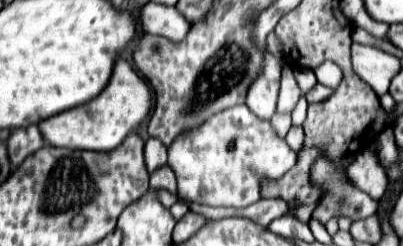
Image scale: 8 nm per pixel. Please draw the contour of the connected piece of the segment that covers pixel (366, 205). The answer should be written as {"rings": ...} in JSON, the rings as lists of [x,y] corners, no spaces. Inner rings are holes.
{"rings":[[[324,153],[322,155],[318,155],[316,157],[316,161],[312,163],[312,169],[310,169],[310,181],[316,185],[316,187],[320,187],[320,191],[322,191],[322,195],[320,195],[320,199],[318,199],[318,203],[316,203],[316,209],[312,211],[312,219],[316,219],[316,221],[320,221],[320,223],[328,223],[330,219],[334,219],[334,217],[348,217],[348,219],[352,219],[352,221],[358,221],[358,219],[366,219],[366,217],[370,217],[370,215],[374,215],[376,213],[376,209],[378,209],[378,203],[370,197],[370,195],[366,195],[364,191],[360,191],[350,179],[348,179],[348,175],[346,175],[346,169],[348,169],[348,165],[350,165],[350,161],[348,161],[348,155],[342,155],[340,159],[328,159]]]}

